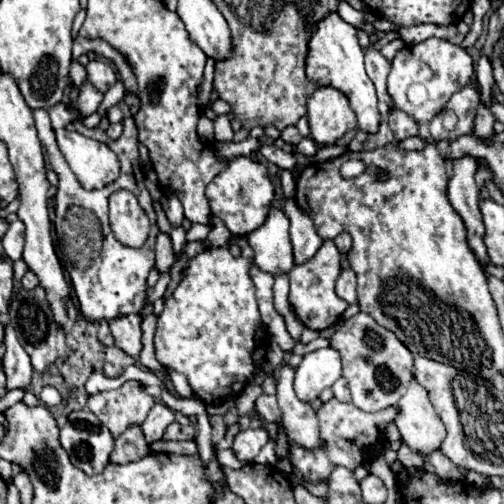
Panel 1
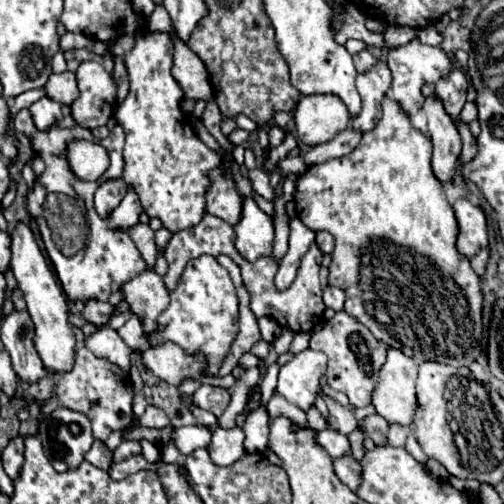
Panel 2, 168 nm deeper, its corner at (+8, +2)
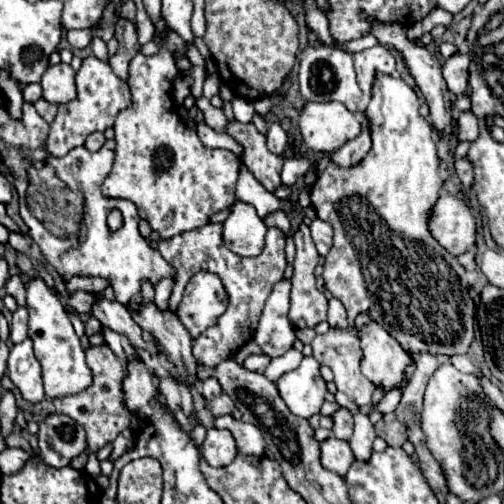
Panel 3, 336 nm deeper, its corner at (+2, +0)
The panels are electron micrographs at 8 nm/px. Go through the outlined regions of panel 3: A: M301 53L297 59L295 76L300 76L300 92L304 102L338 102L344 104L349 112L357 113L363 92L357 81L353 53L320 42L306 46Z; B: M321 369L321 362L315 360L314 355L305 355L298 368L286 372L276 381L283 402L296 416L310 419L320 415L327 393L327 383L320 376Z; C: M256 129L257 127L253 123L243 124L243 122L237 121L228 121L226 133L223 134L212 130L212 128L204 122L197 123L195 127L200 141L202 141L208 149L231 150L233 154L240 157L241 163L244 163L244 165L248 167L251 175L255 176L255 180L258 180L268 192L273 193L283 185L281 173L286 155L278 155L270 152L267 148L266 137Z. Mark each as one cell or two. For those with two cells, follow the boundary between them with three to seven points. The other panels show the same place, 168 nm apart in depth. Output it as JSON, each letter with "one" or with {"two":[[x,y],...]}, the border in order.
{"A":"one","B":"one","C":{"two":[[224,133],[231,135],[242,146],[241,157]]}}

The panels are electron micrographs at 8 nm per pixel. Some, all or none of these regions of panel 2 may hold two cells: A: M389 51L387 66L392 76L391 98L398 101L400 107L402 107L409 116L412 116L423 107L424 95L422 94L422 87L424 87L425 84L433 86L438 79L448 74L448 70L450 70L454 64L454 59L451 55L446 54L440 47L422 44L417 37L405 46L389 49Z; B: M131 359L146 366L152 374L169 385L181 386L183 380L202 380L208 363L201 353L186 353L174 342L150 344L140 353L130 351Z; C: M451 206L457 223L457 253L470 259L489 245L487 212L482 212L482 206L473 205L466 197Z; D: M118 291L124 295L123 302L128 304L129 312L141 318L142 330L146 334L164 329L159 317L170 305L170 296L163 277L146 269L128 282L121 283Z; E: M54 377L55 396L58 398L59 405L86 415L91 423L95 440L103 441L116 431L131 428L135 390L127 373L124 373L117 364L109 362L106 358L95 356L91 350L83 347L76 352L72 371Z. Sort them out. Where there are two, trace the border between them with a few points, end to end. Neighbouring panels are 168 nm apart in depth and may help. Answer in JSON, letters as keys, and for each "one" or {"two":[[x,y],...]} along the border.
{"A":"one","B":"one","C":"one","D":"one","E":"one"}

